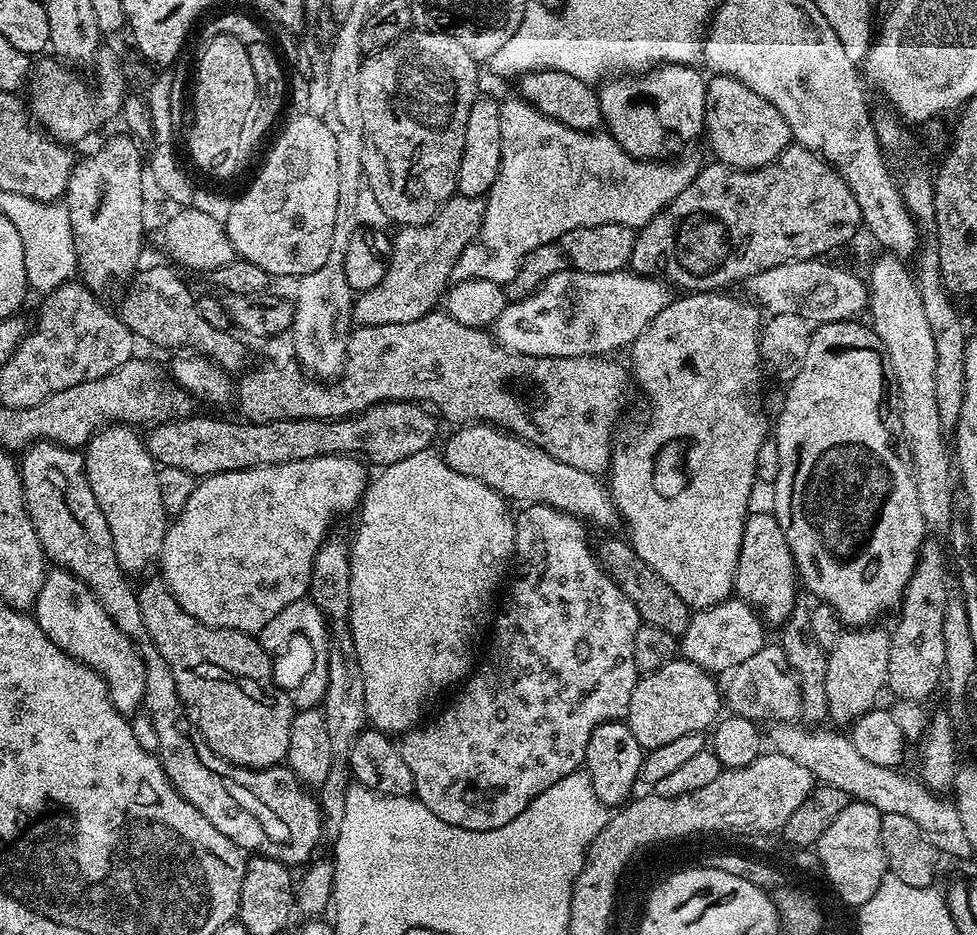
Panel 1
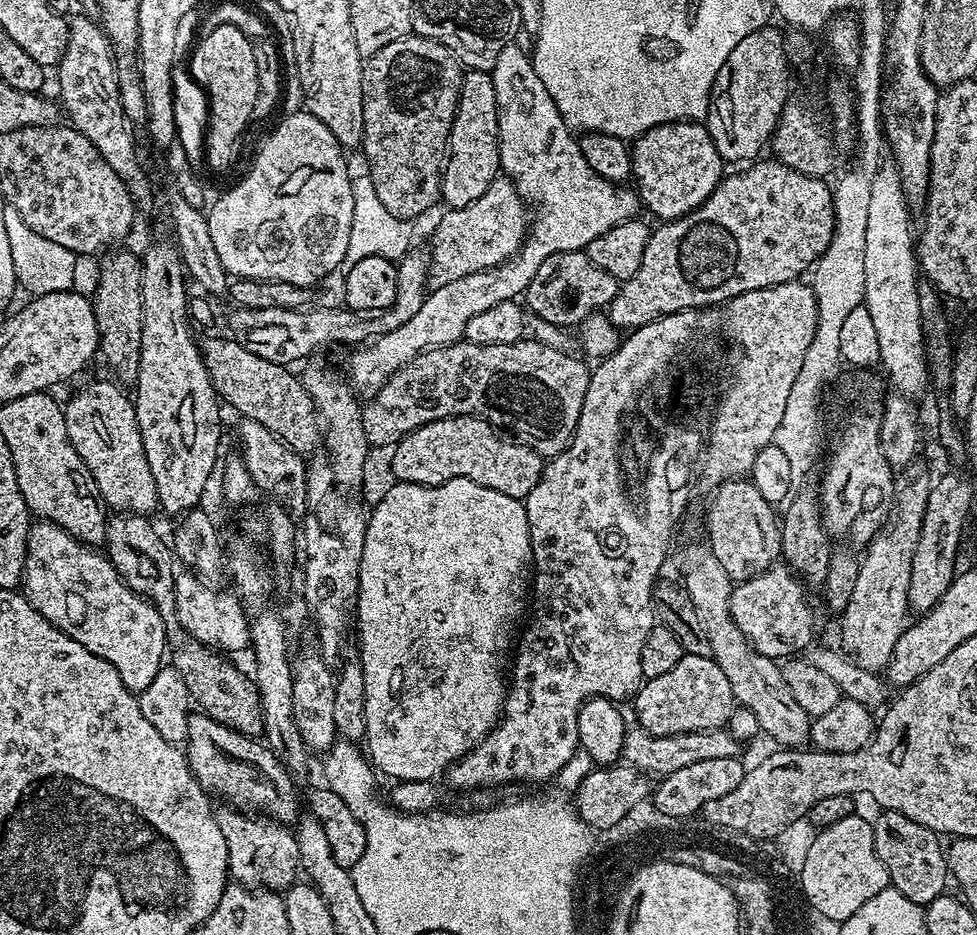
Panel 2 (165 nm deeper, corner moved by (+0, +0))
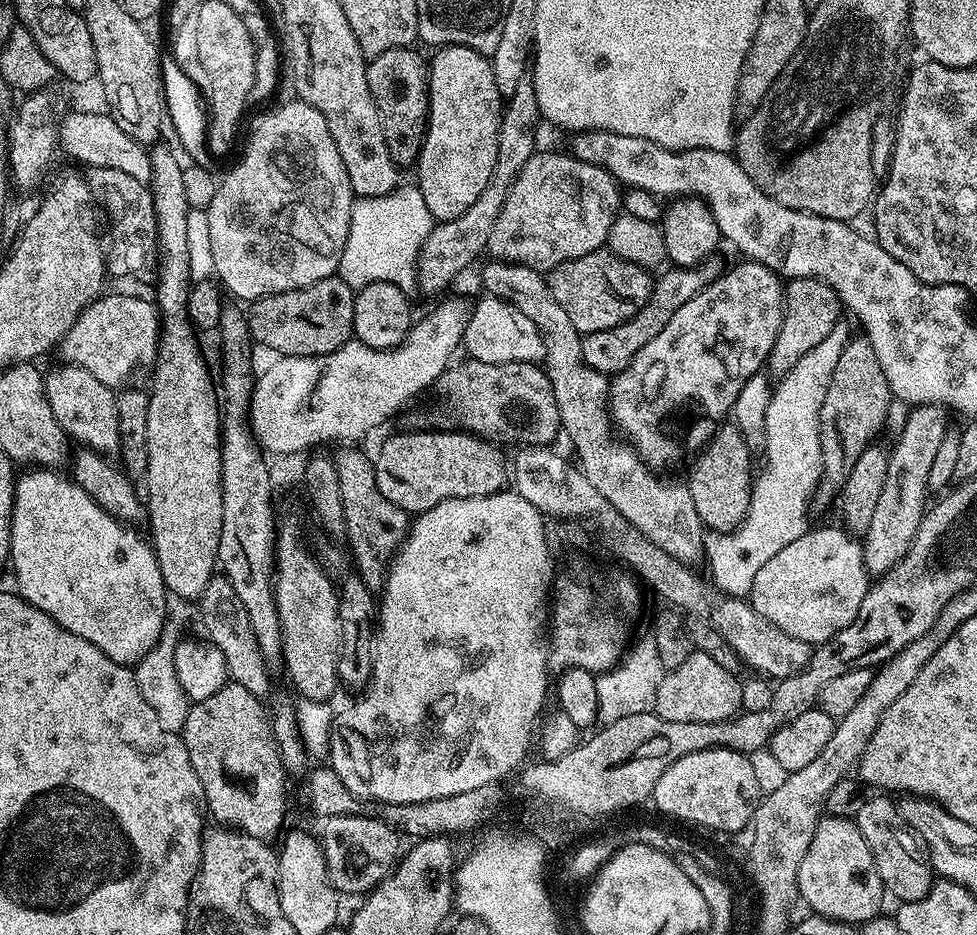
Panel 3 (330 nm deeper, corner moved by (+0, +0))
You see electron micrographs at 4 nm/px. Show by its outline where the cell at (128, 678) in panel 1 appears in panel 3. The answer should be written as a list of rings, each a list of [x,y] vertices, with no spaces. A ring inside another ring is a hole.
[[[39,466],[25,472],[28,473],[16,480],[14,502],[12,503],[12,525],[10,526],[10,550],[8,554],[10,557],[10,568],[16,571],[15,591],[23,600],[30,602],[35,608],[42,610],[50,618],[54,618],[54,622],[58,622],[58,626],[70,630],[70,634],[78,634],[78,638],[86,638],[86,642],[98,646],[98,650],[102,650],[110,658],[114,658],[114,662],[135,666],[139,660],[146,658],[146,654],[150,654],[150,650],[154,650],[164,625],[169,619],[168,600],[170,601],[170,593],[164,587],[162,570],[158,566],[156,554],[152,551],[151,543],[145,537],[143,540],[132,529],[135,527],[117,520],[109,512],[102,510],[102,506],[98,506],[98,502],[94,502],[94,498],[90,498],[90,494],[86,494],[86,490],[78,487],[76,481],[67,475],[64,475],[65,477],[59,476],[61,474],[59,471]]]

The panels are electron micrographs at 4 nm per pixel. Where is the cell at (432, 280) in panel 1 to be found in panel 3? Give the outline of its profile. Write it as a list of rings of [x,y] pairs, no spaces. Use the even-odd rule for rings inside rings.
[[[537,150],[526,162],[525,168],[518,173],[516,180],[506,194],[505,204],[502,206],[501,213],[498,214],[497,221],[494,222],[493,230],[490,232],[487,251],[497,260],[507,260],[510,264],[524,264],[528,268],[534,268],[541,273],[547,274],[552,269],[558,267],[562,262],[570,262],[570,258],[582,258],[582,254],[590,254],[594,250],[605,247],[608,243],[610,226],[616,221],[617,216],[622,212],[622,188],[613,176],[605,168],[594,166],[585,160],[565,152],[543,152]]]

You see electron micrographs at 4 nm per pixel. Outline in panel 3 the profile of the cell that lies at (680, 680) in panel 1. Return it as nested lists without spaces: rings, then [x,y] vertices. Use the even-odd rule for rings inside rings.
[[[693,651],[686,658],[686,662],[682,662],[682,666],[677,668],[670,668],[665,671],[662,682],[658,686],[658,694],[656,695],[656,702],[654,711],[656,715],[666,718],[666,722],[722,722],[723,720],[733,719],[742,709],[742,680],[739,675],[730,670],[725,670],[723,666],[718,666],[718,662],[714,662],[714,658],[710,658],[710,654],[702,654],[701,652]]]

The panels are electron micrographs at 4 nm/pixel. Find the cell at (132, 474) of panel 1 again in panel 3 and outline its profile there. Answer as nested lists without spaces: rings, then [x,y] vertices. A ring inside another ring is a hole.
[[[67,362],[59,366],[61,368],[43,373],[46,398],[50,402],[50,410],[54,410],[54,418],[58,418],[62,430],[77,445],[92,448],[109,458],[115,457],[120,450],[117,393],[98,382],[98,378],[82,366]]]

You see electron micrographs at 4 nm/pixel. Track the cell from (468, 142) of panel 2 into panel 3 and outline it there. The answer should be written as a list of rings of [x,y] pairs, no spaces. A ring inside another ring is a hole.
[[[445,44],[427,61],[428,126],[414,171],[433,221],[458,218],[482,195],[498,155],[502,94],[494,82],[491,59],[473,48]]]

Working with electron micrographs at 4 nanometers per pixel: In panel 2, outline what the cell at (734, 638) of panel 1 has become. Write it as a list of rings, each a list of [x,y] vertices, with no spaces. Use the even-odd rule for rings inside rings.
[[[777,562],[767,572],[739,581],[730,594],[730,614],[758,654],[771,660],[795,657],[812,643],[816,616],[806,594],[807,587],[791,568]]]

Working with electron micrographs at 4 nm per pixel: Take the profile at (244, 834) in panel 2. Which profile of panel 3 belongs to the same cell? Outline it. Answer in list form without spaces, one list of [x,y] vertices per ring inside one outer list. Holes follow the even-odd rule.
[[[227,682],[210,698],[193,703],[189,707],[182,735],[186,750],[190,754],[190,766],[194,766],[194,774],[198,774],[204,787],[207,815],[211,819],[213,816],[216,819],[213,821],[217,825],[235,828],[238,832],[250,834],[250,838],[272,842],[281,835],[285,827],[283,824],[286,804],[284,790],[286,773],[272,733],[269,709],[267,707],[264,709],[263,706],[262,700],[246,690],[245,686]]]

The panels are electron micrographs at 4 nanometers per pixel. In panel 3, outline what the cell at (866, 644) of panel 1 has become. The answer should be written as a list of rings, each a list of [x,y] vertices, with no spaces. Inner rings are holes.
[[[917,404],[909,412],[912,413],[905,418],[896,445],[890,448],[886,486],[882,486],[878,506],[874,509],[874,519],[870,521],[870,530],[862,536],[865,570],[872,578],[889,572],[906,554],[906,550],[910,550],[910,542],[914,542],[914,534],[926,511],[924,499],[930,496],[930,465],[934,462],[939,443],[950,431],[949,413],[941,405]]]

